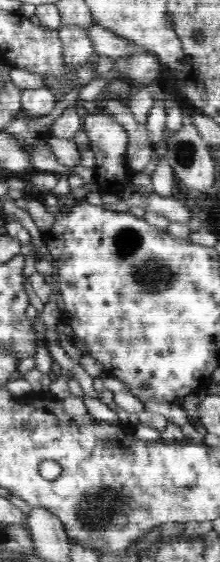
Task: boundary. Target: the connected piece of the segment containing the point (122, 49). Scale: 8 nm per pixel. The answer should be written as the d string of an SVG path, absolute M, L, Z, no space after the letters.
M95 24L90 27L89 39L93 46L93 52L96 53L97 56L109 56L110 58L115 59L118 57L132 57L142 53L152 53L152 55L155 55L153 52L147 52L147 50L143 50L143 48L135 46L135 44L130 42L127 38L122 38L121 36L114 34L111 30L106 30L105 28L96 26Z

